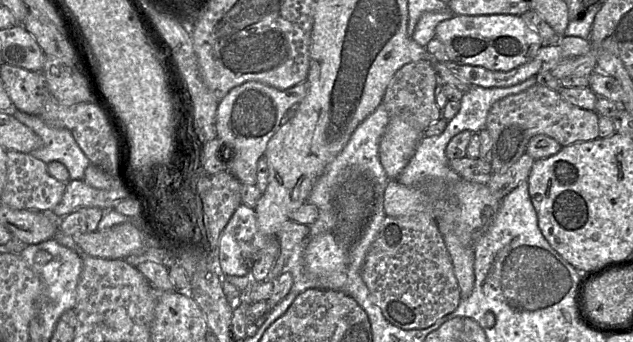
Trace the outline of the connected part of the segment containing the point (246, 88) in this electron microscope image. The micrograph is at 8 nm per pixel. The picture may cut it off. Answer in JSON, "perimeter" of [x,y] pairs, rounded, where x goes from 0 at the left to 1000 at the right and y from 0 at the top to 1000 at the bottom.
{"perimeter":[[[485,234],[450,263],[438,260],[408,237],[392,237],[367,257],[346,295],[341,325],[343,404],[355,421],[354,433],[365,433],[368,442],[367,459],[355,471],[359,503],[371,515],[382,538],[404,541],[406,477],[417,456],[425,409],[445,360],[455,348],[455,333],[460,322],[464,322],[482,287],[487,254]]]}

